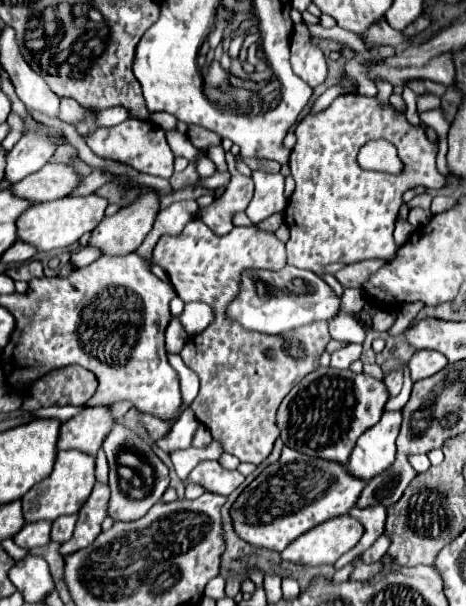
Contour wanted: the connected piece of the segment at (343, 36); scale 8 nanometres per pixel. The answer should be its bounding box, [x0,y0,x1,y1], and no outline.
[303,22,378,63]

